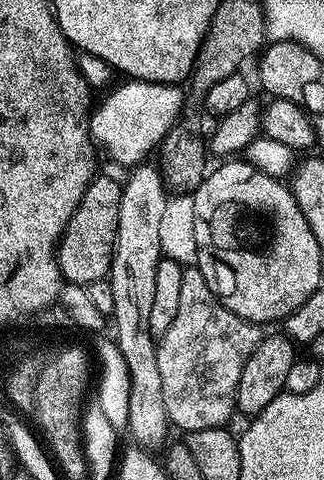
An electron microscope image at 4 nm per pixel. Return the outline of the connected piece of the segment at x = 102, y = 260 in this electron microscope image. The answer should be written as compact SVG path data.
M102 175L91 178L85 195L81 195L81 203L77 203L77 211L73 211L73 215L67 220L57 246L59 272L64 282L86 287L94 281L104 280L110 274L122 194L123 186L119 181L115 182L113 178Z

